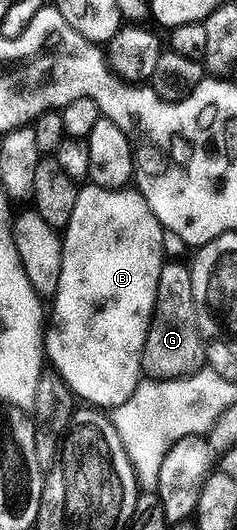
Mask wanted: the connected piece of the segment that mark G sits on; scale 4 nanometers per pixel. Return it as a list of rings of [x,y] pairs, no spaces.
[[[183,262],[164,263],[161,276],[157,278],[157,294],[155,295],[155,309],[151,315],[151,325],[145,338],[143,347],[142,375],[152,380],[180,380],[183,376],[192,376],[205,364],[205,341],[199,335],[199,323],[195,317],[195,303],[193,302],[193,282],[191,270]]]

